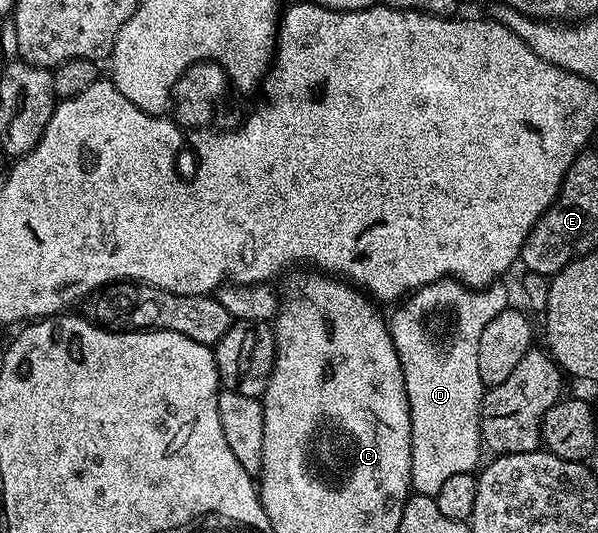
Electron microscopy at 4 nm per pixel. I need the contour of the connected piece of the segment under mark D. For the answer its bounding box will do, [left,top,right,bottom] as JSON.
[389,277,507,496]

